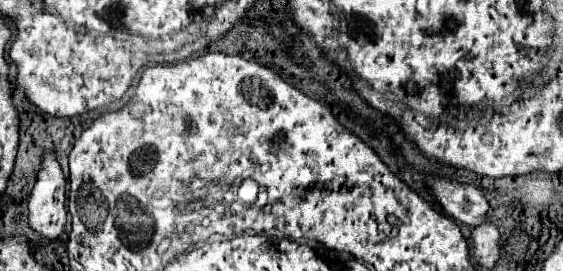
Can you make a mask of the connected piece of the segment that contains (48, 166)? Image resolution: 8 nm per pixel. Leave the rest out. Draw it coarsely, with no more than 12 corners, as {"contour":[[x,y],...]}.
{"contour":[[43,154],[29,196],[29,226],[55,240],[65,226],[67,180]]}

